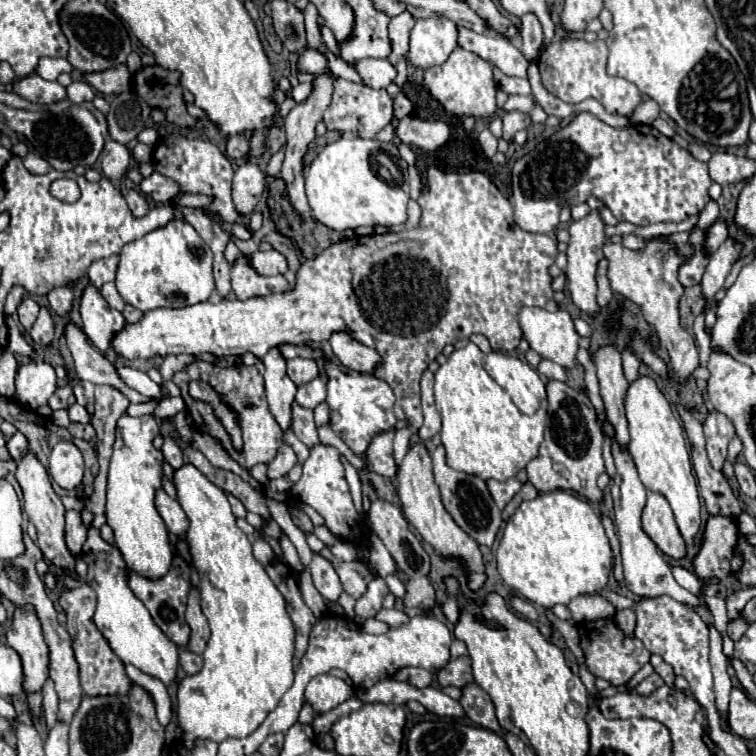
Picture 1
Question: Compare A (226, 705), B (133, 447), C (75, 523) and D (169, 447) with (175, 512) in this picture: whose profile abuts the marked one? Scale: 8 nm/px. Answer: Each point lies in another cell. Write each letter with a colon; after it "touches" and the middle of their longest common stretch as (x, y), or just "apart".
A: touches (185, 516)
B: touches (158, 512)
C: apart
D: apart

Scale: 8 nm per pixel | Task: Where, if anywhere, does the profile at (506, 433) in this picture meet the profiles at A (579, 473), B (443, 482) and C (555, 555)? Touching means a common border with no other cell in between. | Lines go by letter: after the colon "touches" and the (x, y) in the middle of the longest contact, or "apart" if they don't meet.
A: touches (545, 424)
B: touches (459, 470)
C: apart

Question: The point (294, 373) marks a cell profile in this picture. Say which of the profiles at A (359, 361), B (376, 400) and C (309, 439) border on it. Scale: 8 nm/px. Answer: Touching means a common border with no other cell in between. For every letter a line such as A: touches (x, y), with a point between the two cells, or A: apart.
A: apart
B: touches (308, 358)
C: apart

